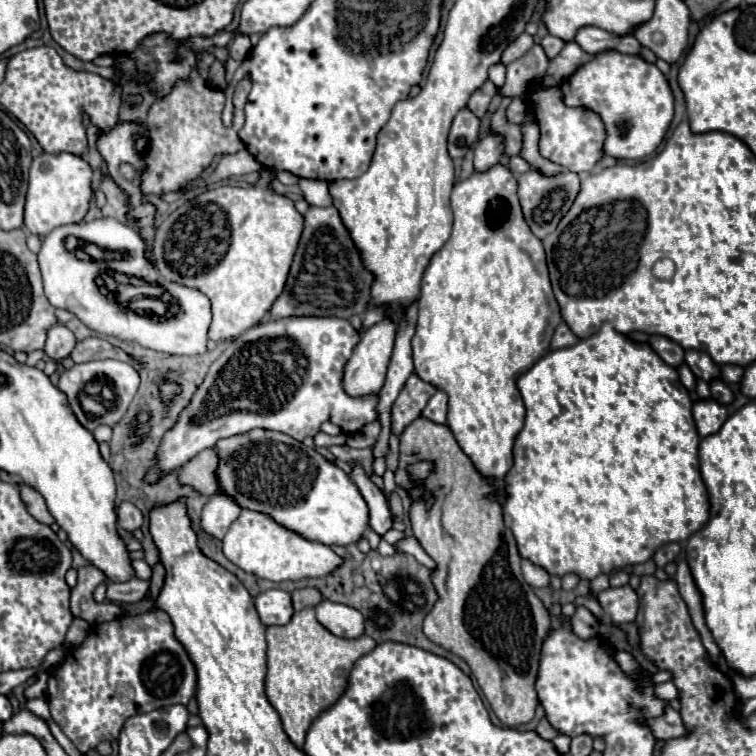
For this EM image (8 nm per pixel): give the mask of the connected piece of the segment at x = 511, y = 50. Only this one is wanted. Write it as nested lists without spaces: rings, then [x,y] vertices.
[[[523,32],[519,38],[515,38],[515,40],[505,48],[505,52],[503,52],[503,56],[501,56],[501,62],[503,62],[503,64],[509,64],[509,62],[521,58],[531,46],[533,46],[533,38],[531,38],[527,32]]]

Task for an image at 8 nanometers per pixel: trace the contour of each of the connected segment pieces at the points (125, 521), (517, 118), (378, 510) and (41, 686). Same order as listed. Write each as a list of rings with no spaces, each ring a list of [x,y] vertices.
[[[123,502],[117,508],[117,524],[119,524],[119,528],[123,528],[127,532],[133,532],[133,530],[143,526],[143,514],[135,504]]]
[[[513,98],[509,108],[507,108],[507,118],[509,122],[515,122],[515,124],[521,124],[523,118],[525,118],[525,104],[521,98]]]
[[[351,464],[353,472],[351,472],[351,478],[355,480],[357,488],[361,490],[367,506],[369,506],[369,526],[379,534],[383,536],[389,528],[391,528],[391,510],[387,506],[387,498],[385,494],[369,480],[369,476],[357,466],[357,464]]]
[[[39,672],[36,681],[25,689],[26,699],[40,698],[46,694],[49,672]]]

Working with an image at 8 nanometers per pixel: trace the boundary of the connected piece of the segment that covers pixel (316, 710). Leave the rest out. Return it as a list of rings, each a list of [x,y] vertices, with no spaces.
[[[313,608],[295,612],[285,626],[269,626],[267,641],[267,698],[279,712],[283,728],[297,748],[303,748],[305,734],[311,722],[327,708],[331,708],[349,684],[349,672],[355,662],[371,652],[377,644],[367,634],[359,638],[339,638],[319,624]]]

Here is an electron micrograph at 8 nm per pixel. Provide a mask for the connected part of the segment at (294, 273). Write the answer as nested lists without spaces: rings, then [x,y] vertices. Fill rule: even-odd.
[[[311,206],[305,214],[305,230],[295,252],[285,290],[271,306],[271,320],[291,316],[335,316],[347,320],[355,314],[363,314],[371,304],[373,280],[375,276],[365,268],[337,208]]]

